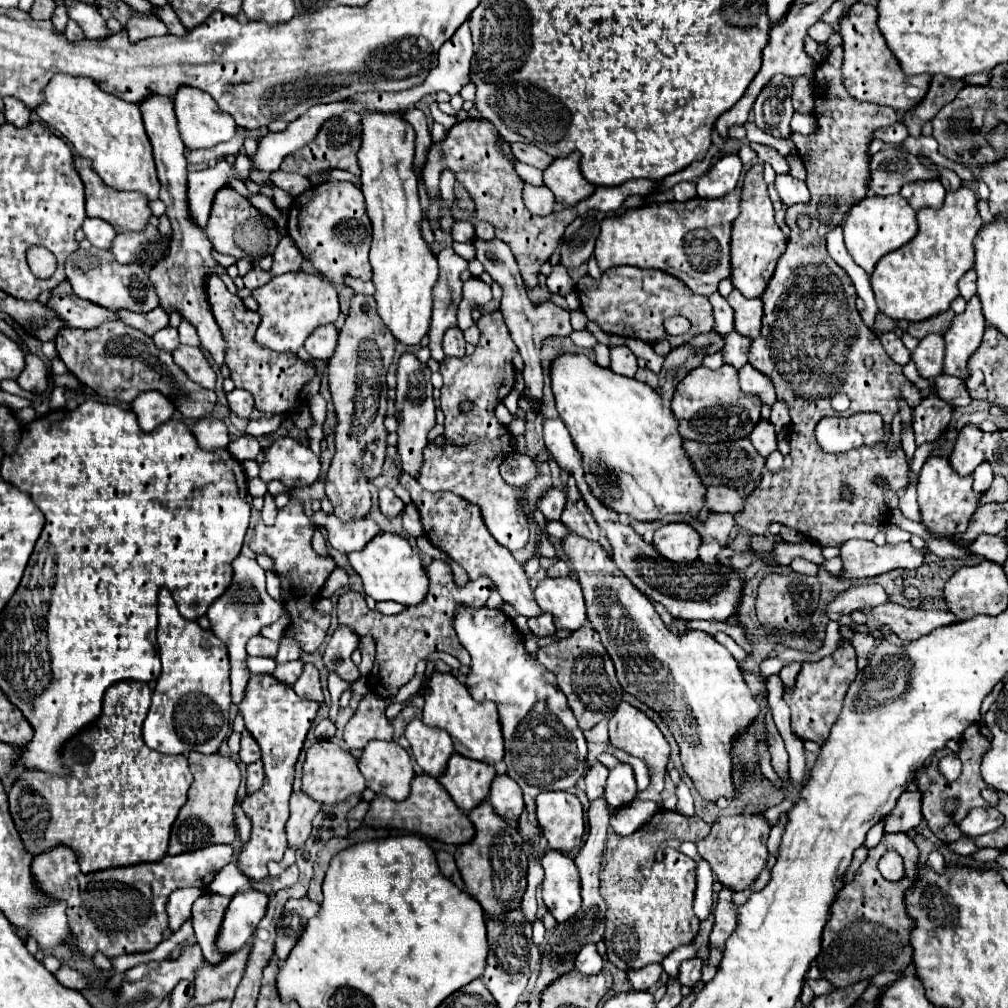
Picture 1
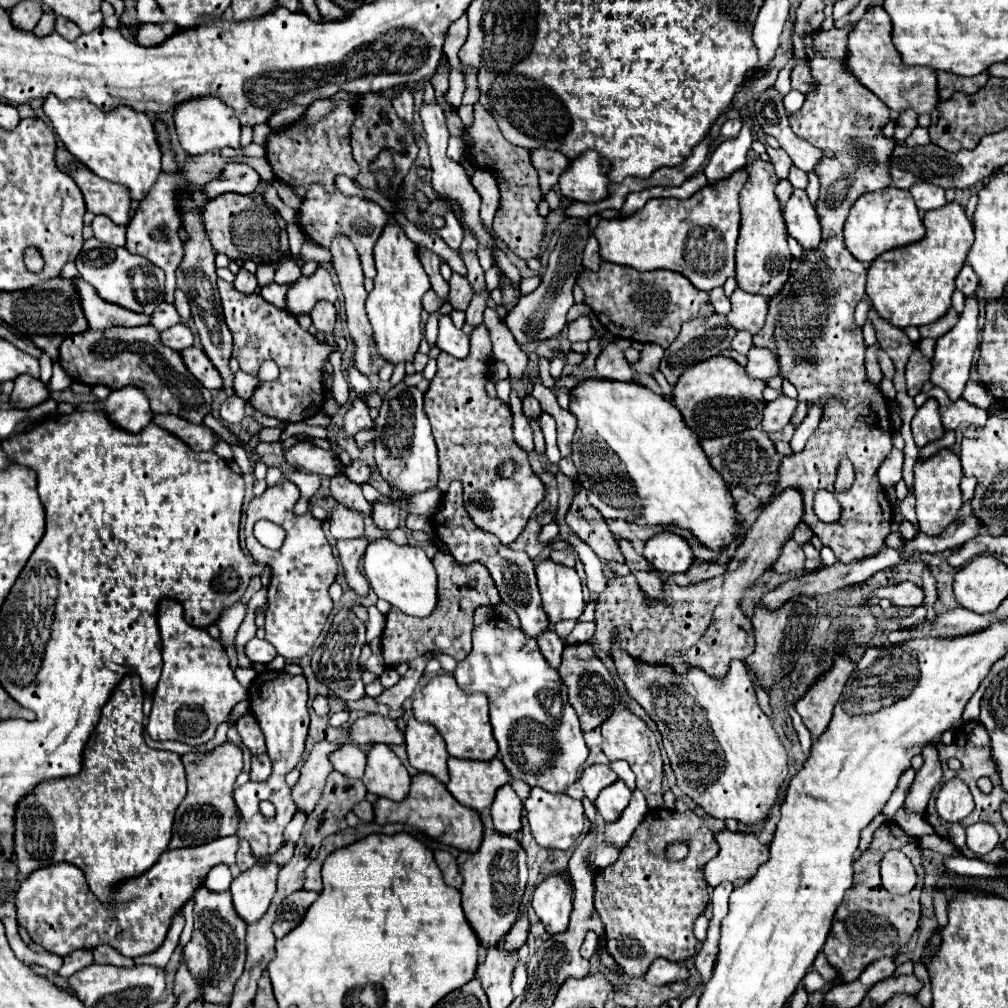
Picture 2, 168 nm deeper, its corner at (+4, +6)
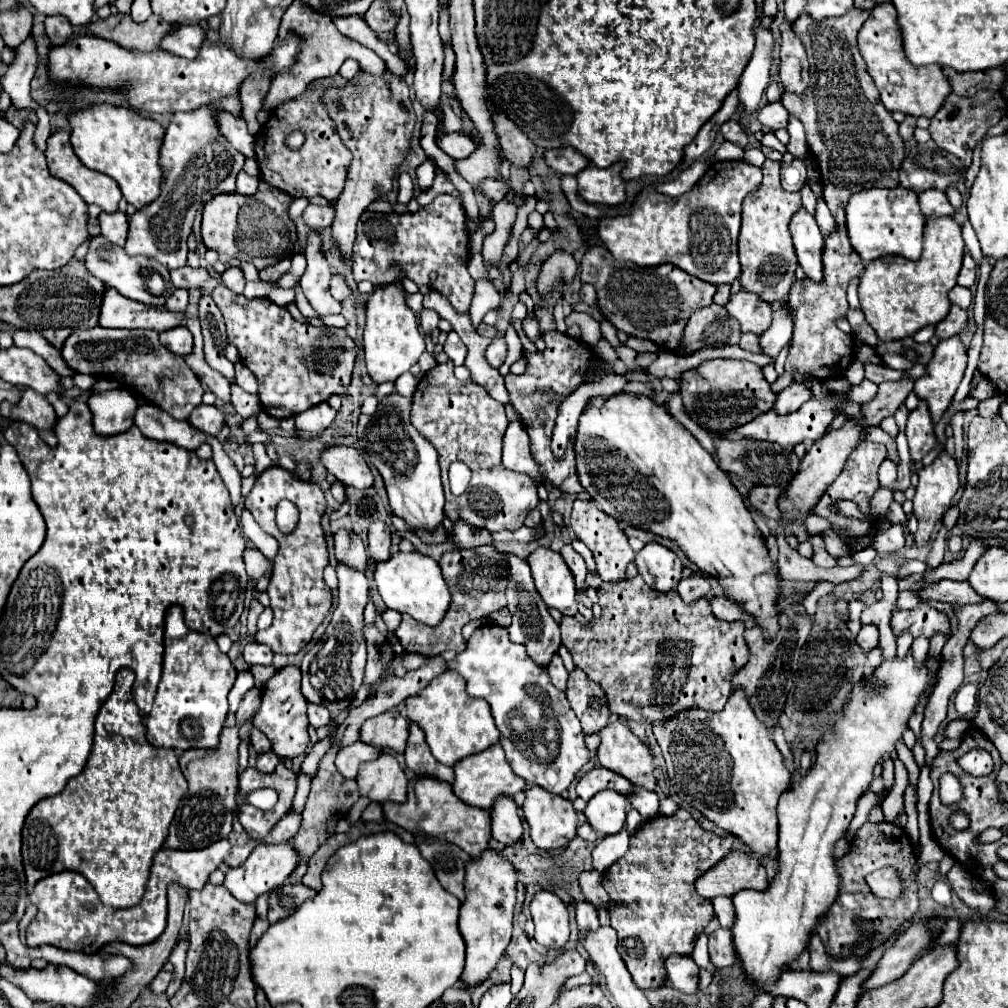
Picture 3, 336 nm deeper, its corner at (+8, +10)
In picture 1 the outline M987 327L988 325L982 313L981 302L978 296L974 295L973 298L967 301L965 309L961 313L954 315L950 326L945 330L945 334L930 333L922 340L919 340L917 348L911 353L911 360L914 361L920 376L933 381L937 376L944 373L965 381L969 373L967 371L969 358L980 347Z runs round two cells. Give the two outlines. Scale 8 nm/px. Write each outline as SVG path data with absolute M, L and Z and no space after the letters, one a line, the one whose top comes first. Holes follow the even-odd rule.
M977 295L967 301L965 309L955 314L945 330L945 357L943 373L965 381L969 358L980 347L988 327Z
M930 333L919 340L919 344L913 353L911 360L922 378L933 381L943 373L945 357L944 336L938 333Z

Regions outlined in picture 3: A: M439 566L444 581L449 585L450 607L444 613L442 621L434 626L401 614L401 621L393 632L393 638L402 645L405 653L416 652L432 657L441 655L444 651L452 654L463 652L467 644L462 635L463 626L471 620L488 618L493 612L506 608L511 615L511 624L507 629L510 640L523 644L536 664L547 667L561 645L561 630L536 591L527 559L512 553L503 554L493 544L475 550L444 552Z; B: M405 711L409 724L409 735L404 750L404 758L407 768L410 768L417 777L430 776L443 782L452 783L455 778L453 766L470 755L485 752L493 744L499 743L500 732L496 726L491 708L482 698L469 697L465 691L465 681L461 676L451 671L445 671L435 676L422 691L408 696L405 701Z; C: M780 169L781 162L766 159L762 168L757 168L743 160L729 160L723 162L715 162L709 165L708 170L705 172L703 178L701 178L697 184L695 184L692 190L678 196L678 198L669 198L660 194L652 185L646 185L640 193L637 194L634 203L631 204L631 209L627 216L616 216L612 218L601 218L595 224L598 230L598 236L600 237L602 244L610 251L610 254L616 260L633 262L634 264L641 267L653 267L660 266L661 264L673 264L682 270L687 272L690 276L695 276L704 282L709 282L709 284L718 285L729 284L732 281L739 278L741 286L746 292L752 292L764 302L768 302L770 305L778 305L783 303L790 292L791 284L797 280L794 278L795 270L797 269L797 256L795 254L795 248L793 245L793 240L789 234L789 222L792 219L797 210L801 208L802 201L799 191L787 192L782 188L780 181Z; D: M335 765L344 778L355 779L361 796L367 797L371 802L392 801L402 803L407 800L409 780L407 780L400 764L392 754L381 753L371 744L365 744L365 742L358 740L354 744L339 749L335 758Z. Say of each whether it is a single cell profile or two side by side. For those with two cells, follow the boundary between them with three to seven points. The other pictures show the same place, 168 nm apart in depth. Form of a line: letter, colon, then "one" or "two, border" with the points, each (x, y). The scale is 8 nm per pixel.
A: two, border (504, 554), (503, 558), (506, 562), (507, 571), (504, 589), (505, 607)
B: two, border (411, 723), (415, 722), (421, 728), (431, 753), (437, 759), (452, 767)
C: two, border (761, 168), (762, 176), (759, 183), (741, 201), (737, 236), (739, 277)
D: two, border (380, 752), (374, 759), (364, 762), (358, 768), (355, 778)

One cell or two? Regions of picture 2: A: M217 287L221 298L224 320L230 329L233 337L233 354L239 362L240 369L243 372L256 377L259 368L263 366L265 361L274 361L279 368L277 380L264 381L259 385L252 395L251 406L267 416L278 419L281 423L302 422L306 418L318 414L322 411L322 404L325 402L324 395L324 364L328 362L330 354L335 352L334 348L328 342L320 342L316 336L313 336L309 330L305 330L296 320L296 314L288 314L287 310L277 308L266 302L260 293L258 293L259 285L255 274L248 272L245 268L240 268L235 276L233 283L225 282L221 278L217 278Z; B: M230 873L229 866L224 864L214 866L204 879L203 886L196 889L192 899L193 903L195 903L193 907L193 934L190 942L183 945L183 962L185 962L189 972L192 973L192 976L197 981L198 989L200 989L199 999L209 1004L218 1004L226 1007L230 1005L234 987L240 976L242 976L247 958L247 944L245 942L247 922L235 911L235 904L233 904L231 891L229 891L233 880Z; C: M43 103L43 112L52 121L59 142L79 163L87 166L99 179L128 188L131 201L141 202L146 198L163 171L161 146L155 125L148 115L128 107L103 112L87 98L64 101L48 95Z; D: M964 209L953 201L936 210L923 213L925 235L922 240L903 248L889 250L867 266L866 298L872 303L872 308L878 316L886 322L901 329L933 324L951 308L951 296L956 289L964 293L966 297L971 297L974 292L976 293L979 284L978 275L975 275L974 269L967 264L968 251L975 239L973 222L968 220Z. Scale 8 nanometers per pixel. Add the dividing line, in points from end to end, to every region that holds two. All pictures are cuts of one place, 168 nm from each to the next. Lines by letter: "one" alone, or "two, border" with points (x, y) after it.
A: two, border (233, 283), (243, 293), (257, 292)
B: two, border (203, 885), (213, 891), (228, 891)
C: one
D: two, border (966, 263), (954, 278), (954, 285), (957, 288)

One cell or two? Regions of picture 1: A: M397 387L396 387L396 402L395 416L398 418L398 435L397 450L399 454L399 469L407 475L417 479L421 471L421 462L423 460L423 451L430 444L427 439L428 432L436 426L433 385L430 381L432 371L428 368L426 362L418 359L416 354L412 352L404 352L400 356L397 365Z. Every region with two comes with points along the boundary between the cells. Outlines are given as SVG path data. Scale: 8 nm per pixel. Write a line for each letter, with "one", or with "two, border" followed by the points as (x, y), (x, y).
A: one

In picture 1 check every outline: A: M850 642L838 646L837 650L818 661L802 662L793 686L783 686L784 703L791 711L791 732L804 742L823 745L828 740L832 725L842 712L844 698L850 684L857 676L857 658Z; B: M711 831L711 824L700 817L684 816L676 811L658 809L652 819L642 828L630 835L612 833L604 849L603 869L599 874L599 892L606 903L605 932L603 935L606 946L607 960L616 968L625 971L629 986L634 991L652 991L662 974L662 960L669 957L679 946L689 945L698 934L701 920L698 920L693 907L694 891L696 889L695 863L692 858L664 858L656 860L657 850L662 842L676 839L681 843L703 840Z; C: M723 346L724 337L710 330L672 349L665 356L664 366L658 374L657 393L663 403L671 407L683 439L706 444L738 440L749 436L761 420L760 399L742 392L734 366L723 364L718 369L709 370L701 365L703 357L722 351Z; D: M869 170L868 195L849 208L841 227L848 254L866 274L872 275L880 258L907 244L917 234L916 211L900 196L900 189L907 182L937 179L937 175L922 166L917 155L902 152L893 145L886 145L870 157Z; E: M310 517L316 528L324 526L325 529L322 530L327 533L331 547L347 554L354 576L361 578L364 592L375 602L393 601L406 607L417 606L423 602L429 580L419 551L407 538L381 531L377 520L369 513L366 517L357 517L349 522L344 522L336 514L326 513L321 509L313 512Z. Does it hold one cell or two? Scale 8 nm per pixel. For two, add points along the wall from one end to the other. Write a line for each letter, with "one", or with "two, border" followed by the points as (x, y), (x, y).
A: one
B: two, border (660, 964), (647, 963), (639, 968), (625, 971)
C: two, border (700, 365), (693, 368), (675, 386), (670, 405)
D: two, border (868, 194), (883, 195), (898, 194)
E: two, border (381, 531), (374, 535), (360, 549), (346, 553)

